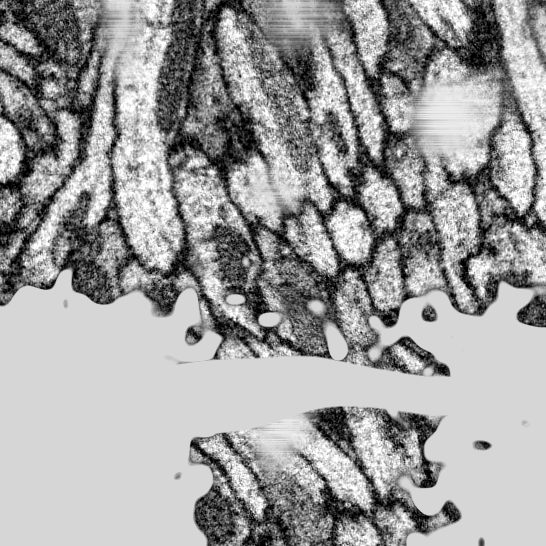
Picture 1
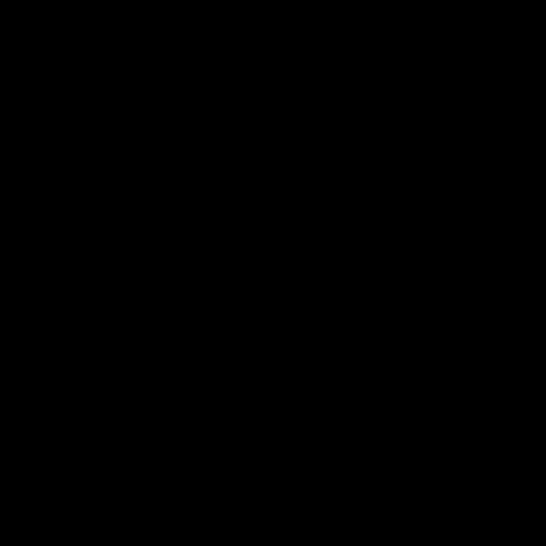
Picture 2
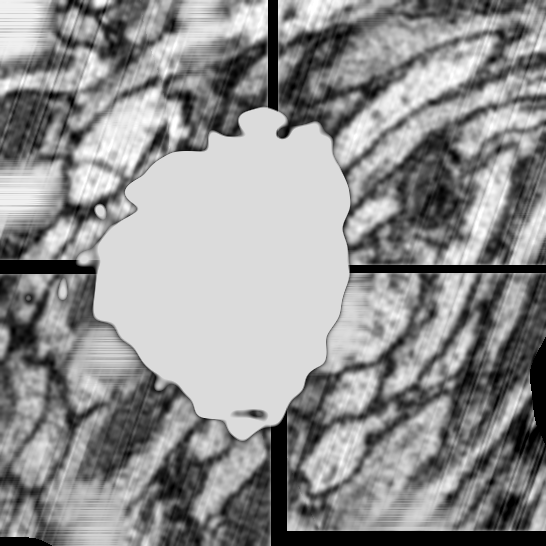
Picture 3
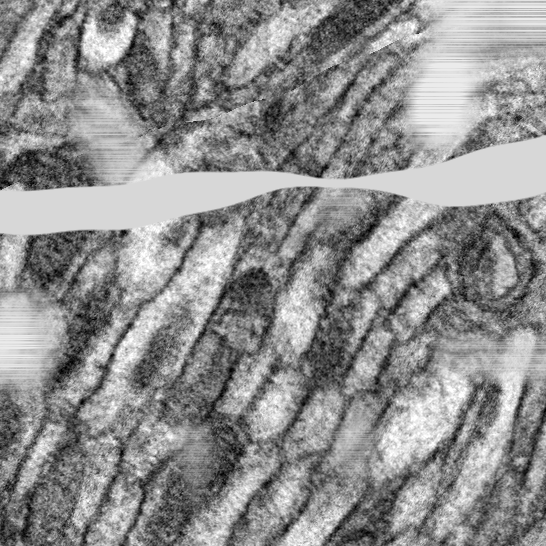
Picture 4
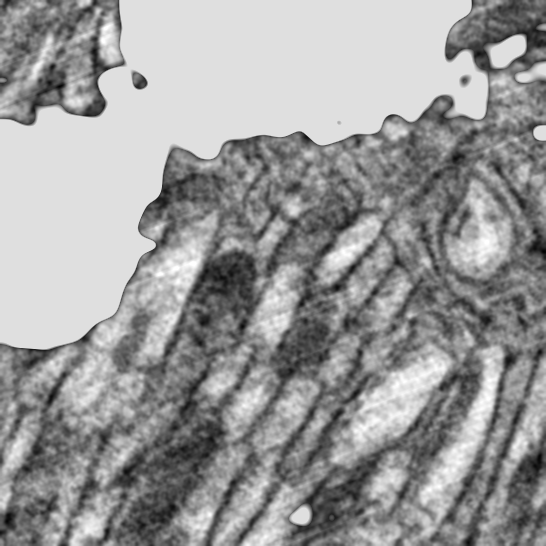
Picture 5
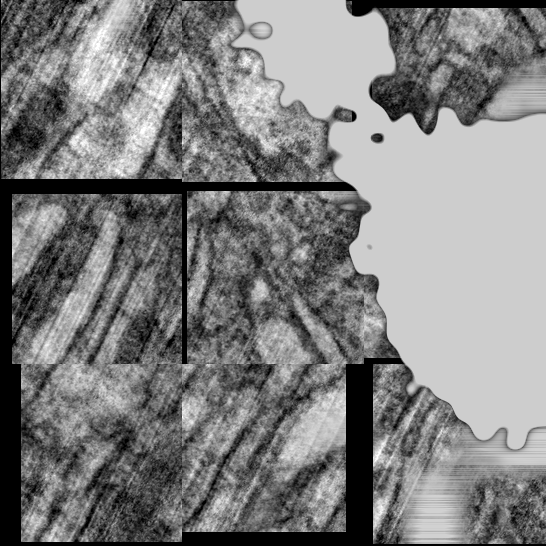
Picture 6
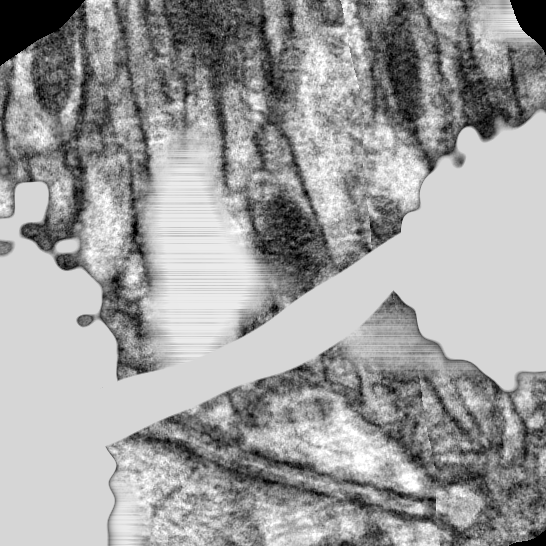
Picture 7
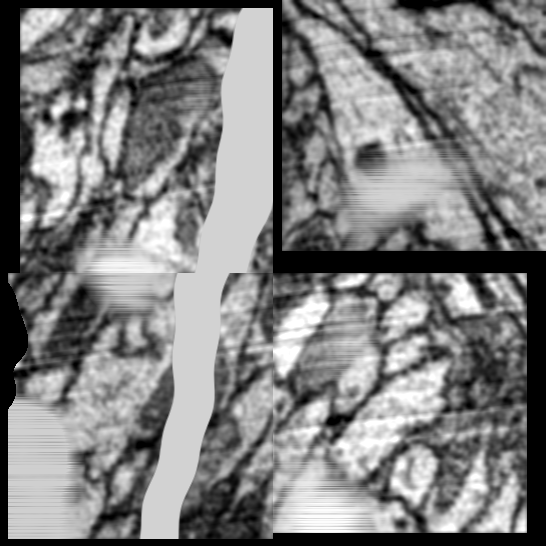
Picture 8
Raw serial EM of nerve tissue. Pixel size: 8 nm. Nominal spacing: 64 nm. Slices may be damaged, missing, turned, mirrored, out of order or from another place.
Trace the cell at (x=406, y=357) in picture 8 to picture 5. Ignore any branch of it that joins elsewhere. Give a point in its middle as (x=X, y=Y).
(x=383, y=349)

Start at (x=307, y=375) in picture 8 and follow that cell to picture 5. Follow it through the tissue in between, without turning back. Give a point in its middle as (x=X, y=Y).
(x=321, y=317)

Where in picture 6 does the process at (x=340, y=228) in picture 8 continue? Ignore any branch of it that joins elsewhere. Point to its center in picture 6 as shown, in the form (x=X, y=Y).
(x=441, y=77)

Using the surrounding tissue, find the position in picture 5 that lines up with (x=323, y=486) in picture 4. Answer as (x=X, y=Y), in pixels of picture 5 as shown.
(x=305, y=450)

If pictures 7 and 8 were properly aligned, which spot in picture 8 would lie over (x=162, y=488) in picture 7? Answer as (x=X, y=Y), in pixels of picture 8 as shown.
(x=537, y=192)

